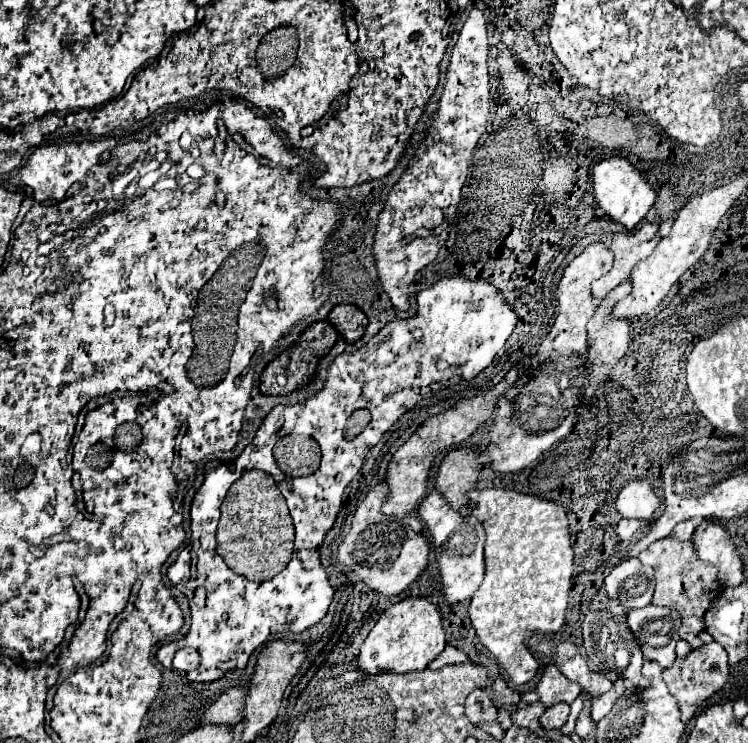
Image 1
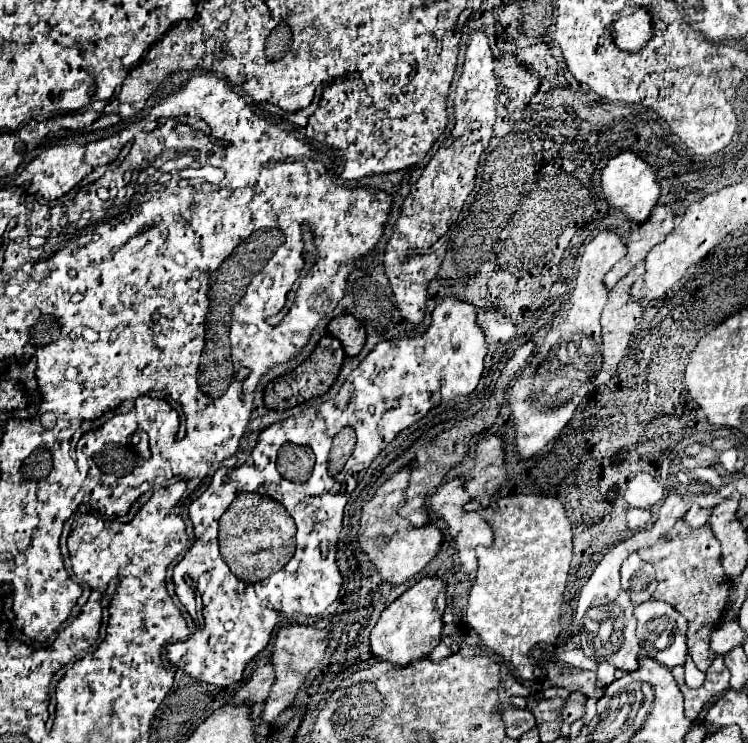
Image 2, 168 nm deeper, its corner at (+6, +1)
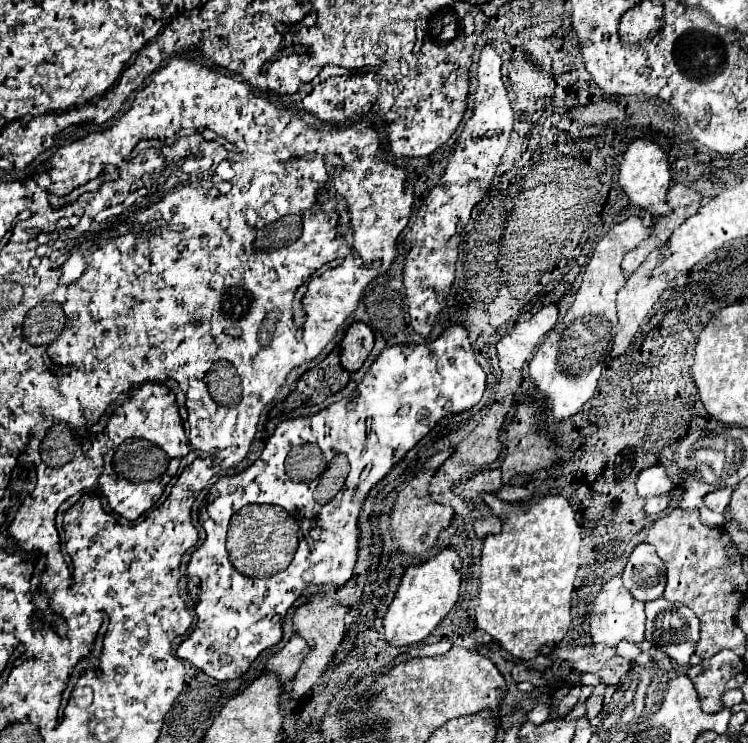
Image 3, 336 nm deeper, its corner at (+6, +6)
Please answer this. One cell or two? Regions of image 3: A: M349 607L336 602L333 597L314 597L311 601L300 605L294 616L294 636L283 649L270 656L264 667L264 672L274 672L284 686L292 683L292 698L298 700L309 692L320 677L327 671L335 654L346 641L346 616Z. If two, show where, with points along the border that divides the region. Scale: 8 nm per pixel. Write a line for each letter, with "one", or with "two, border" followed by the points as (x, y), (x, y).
A: two, border (295, 633), (305, 640), (310, 649), (296, 671), (292, 682)

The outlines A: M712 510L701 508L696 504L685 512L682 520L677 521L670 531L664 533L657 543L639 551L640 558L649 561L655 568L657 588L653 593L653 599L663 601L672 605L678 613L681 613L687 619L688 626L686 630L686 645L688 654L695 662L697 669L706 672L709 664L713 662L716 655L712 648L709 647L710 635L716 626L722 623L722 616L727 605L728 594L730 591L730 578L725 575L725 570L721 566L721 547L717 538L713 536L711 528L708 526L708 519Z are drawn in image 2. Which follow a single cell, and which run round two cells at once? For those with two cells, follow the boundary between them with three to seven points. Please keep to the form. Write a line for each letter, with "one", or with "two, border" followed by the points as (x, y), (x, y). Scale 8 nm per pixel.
A: two, border (683, 519), (690, 527), (707, 524)

